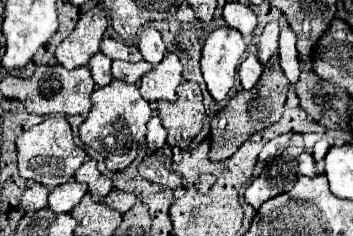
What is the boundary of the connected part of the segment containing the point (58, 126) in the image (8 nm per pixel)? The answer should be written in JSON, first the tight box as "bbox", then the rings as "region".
{"bbox":[16,115,86,189],"region":[[[52,115],[46,121],[30,127],[16,139],[16,147],[18,147],[20,177],[34,179],[46,185],[48,189],[70,181],[74,177],[74,171],[84,163],[84,157],[86,157],[86,151],[74,145],[72,129],[64,115]]]}

